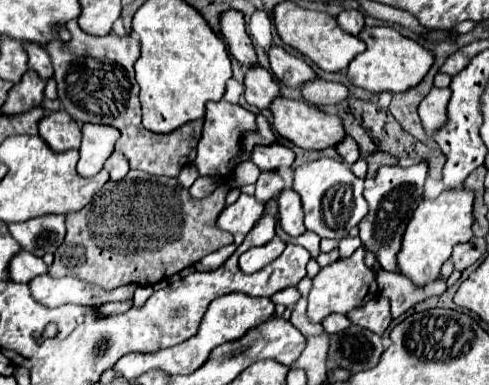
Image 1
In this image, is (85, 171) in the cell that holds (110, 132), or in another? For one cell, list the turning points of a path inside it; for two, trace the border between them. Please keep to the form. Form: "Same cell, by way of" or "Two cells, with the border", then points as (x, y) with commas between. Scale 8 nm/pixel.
Same cell, by way of (98, 152)

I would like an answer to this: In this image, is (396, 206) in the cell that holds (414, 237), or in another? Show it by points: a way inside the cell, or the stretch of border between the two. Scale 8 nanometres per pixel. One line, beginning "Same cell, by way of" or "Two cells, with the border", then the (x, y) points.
Two cells, with the border (401, 274), (397, 266), (397, 256), (401, 249), (402, 239), (411, 216), (423, 200)

